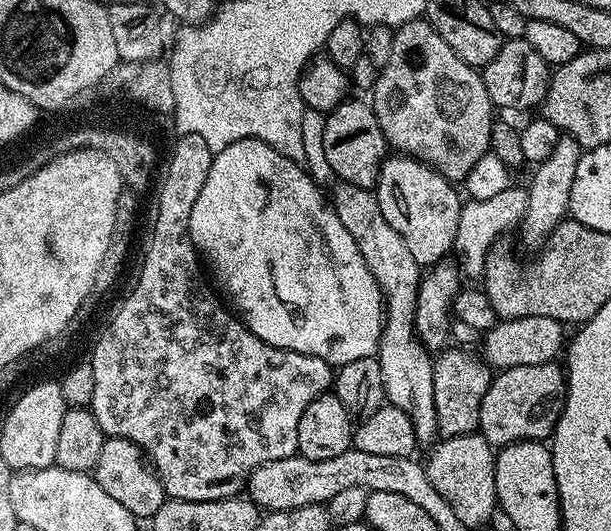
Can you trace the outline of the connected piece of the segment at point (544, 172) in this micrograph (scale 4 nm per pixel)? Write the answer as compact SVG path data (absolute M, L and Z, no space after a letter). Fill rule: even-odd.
M569 135L559 136L552 155L539 165L533 166L534 174L530 177L530 190L524 193L526 210L522 213L522 245L526 249L541 250L546 240L554 234L554 228L570 212L570 196L572 195L572 179L576 179L576 163L580 163L583 148L577 139Z

